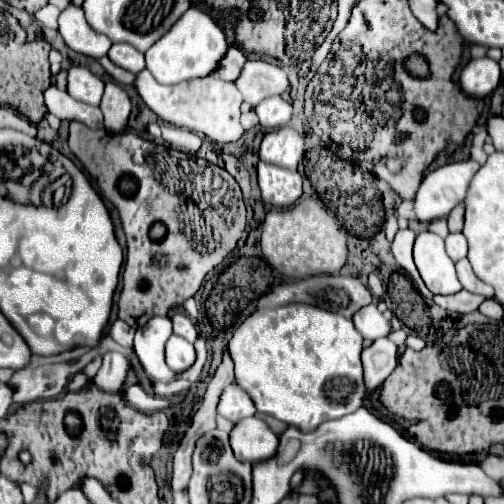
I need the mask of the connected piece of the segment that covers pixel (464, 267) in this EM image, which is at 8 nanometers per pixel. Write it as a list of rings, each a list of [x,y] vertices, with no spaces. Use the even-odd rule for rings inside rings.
[[[461,259],[457,261],[457,275],[459,275],[459,281],[461,285],[471,291],[471,293],[477,293],[477,295],[483,295],[483,297],[493,297],[493,287],[483,283],[471,269],[471,263],[469,259]]]

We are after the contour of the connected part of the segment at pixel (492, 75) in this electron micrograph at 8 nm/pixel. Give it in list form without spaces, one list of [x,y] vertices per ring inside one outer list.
[[[481,57],[471,59],[463,67],[459,85],[471,97],[487,97],[499,87],[499,81],[501,81],[499,63],[489,57]]]

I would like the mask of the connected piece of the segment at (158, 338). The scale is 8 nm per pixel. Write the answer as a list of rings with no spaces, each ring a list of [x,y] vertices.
[[[151,317],[135,333],[135,355],[139,357],[145,373],[153,381],[173,383],[177,373],[165,363],[165,343],[172,335],[172,322],[169,317]]]

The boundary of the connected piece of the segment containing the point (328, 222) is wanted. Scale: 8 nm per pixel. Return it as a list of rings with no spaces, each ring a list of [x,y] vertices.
[[[305,199],[287,211],[269,211],[263,221],[263,259],[279,273],[303,279],[311,275],[337,275],[347,263],[347,231],[339,219],[325,211],[317,199]]]

